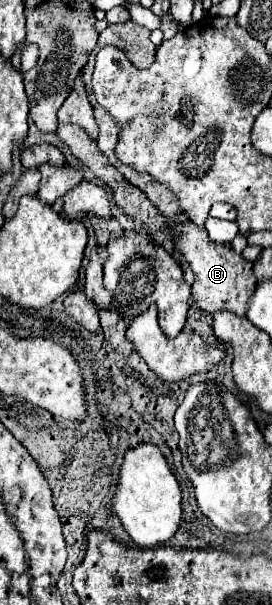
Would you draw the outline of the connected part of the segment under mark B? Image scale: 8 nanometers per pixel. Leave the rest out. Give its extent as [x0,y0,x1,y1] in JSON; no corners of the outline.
[88,97,256,315]

